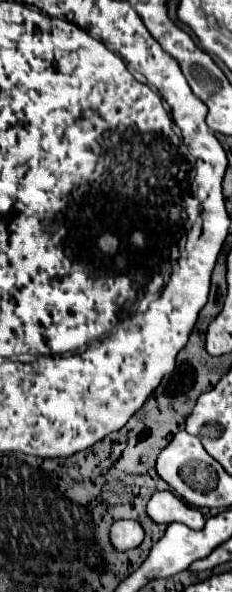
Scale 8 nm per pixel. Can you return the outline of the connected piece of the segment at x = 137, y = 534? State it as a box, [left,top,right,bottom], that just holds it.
[110,520,144,550]

